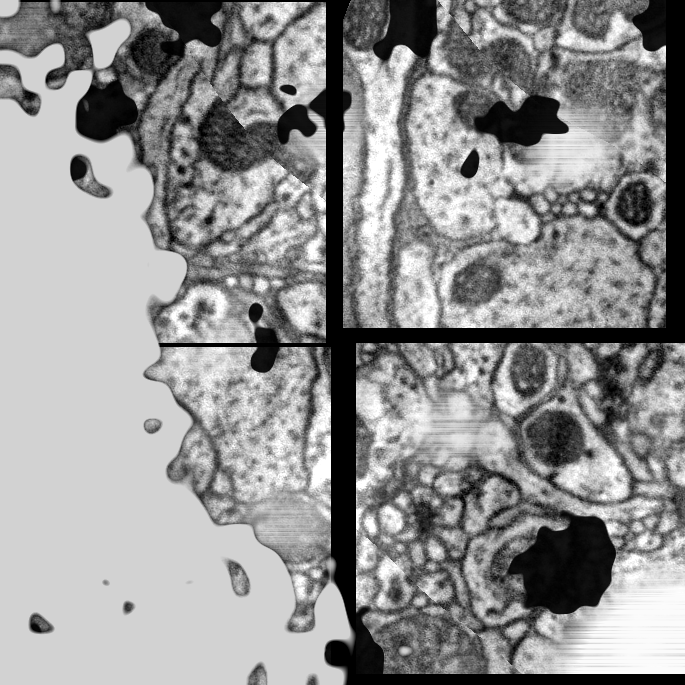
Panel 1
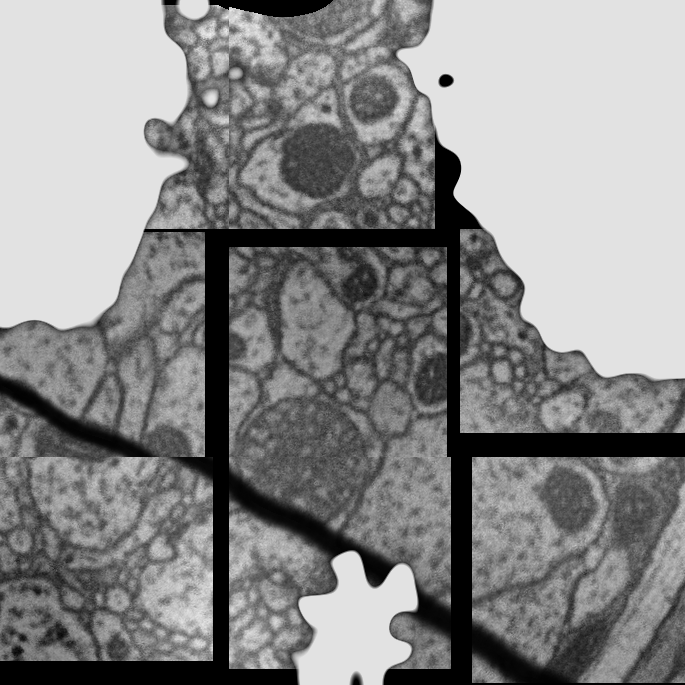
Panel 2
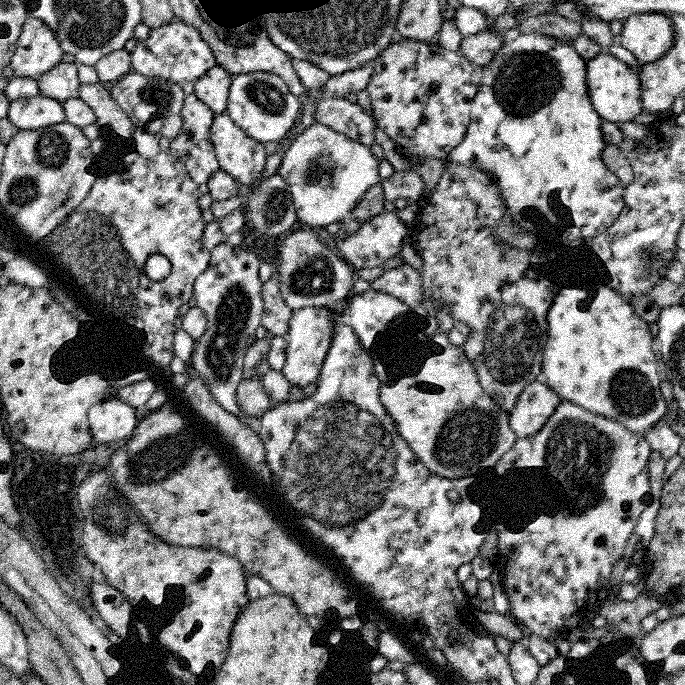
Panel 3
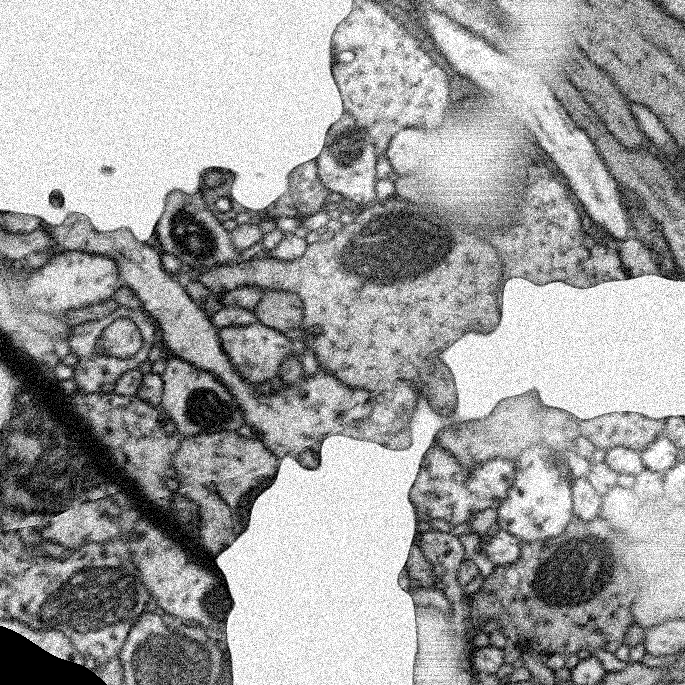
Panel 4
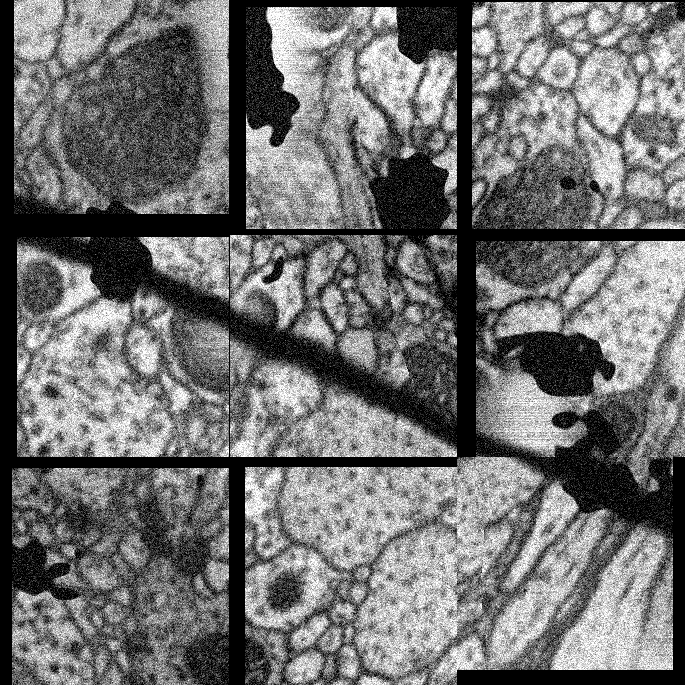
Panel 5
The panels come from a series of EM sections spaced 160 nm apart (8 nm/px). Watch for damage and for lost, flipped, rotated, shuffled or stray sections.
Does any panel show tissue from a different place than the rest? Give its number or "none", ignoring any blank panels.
none

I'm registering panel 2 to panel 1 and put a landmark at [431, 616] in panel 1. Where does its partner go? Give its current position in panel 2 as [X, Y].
[319, 407]

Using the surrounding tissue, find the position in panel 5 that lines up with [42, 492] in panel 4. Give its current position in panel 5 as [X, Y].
[91, 138]

